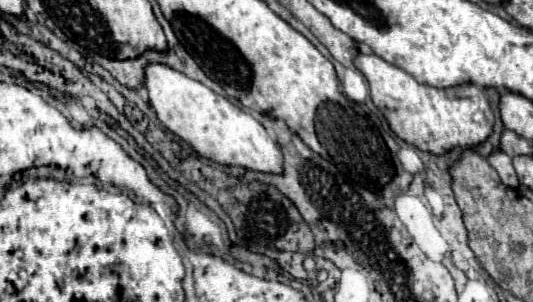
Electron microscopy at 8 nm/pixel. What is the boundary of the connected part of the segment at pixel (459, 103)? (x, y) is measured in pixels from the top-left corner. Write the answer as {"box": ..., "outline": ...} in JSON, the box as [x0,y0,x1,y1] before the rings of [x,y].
{"box":[354,54,494,154],"outline":[[[356,54],[354,66],[366,76],[372,92],[374,106],[388,120],[392,132],[408,144],[432,152],[444,154],[450,148],[472,148],[488,138],[494,124],[484,90],[476,84],[460,84],[450,88],[434,88],[418,84],[406,70],[382,60],[376,54]]]}

